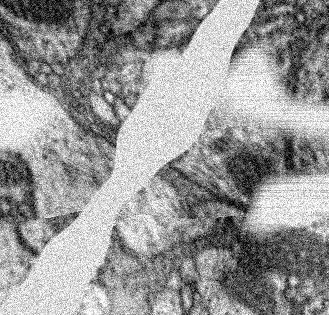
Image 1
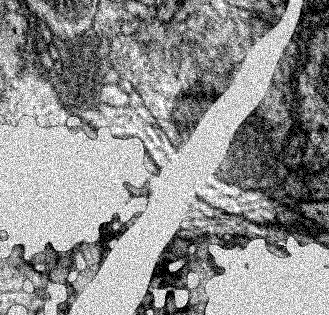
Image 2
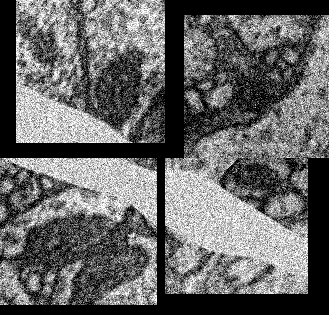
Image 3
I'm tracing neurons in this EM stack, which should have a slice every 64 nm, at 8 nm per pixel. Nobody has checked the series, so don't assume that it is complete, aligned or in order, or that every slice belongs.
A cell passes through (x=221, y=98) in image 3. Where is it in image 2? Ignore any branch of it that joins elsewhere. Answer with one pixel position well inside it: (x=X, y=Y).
(x=114, y=95)

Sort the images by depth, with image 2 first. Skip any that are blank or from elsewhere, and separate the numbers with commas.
2, 3, 1

